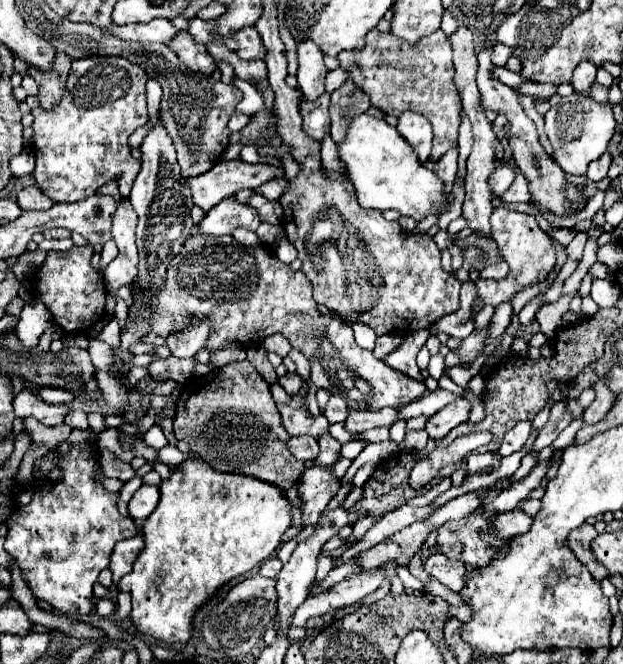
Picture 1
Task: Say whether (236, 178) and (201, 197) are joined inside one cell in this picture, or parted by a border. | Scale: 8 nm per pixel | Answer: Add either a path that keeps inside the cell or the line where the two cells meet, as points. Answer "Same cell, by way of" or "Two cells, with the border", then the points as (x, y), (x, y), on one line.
Same cell, by way of (221, 186)

